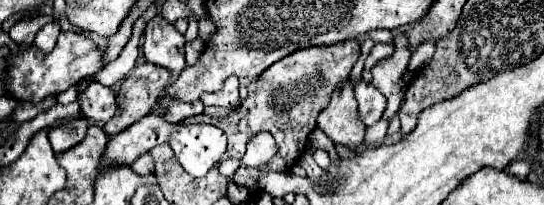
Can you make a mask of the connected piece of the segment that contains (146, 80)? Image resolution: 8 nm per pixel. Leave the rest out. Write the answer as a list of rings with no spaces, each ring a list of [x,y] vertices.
[[[143,63],[135,67],[125,81],[121,83],[121,89],[117,93],[117,113],[111,121],[103,125],[103,129],[109,135],[115,135],[141,117],[145,117],[153,105],[159,99],[159,91],[165,91],[165,87],[171,83],[171,71],[165,67]]]

